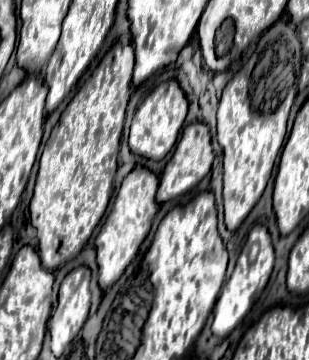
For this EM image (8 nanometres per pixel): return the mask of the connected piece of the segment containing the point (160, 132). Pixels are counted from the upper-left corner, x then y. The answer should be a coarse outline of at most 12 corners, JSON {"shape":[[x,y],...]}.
{"shape":[[159,84],[135,112],[131,152],[163,160],[175,146],[187,98]]}

